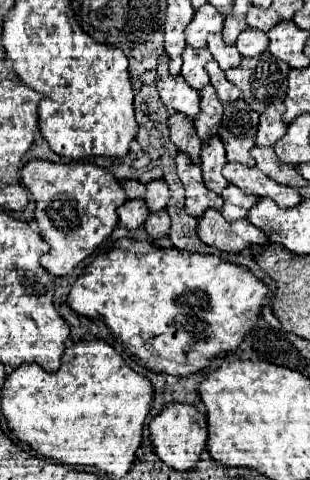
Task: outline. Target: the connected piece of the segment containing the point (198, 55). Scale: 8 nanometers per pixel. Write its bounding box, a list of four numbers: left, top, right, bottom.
[182,46,212,90]

